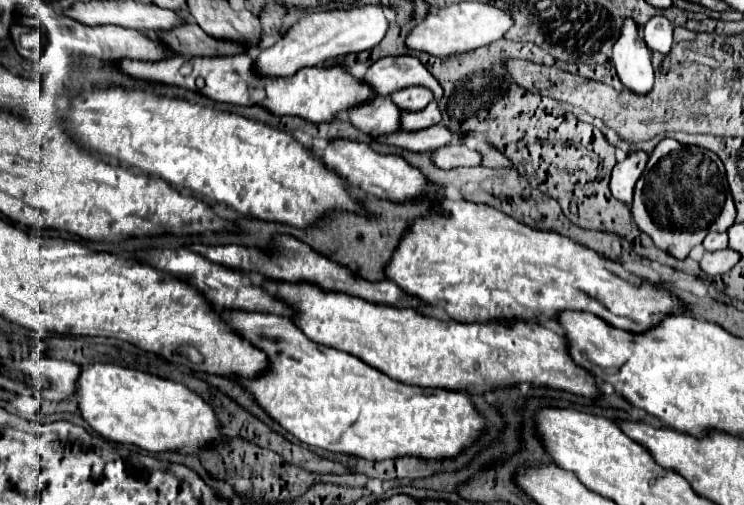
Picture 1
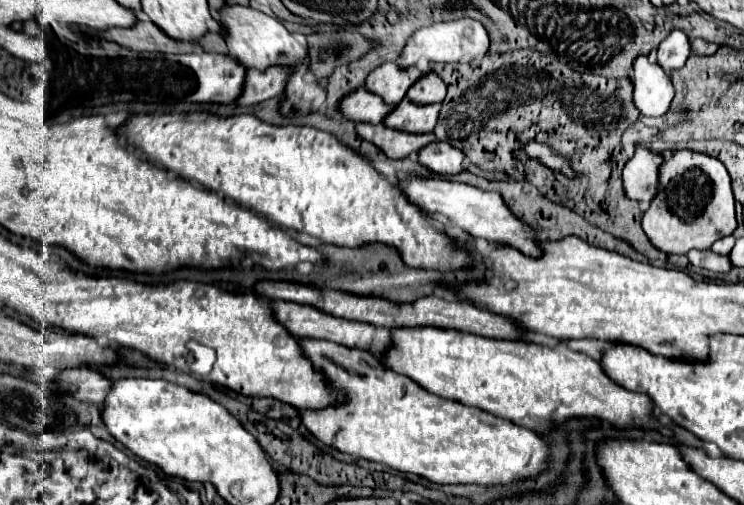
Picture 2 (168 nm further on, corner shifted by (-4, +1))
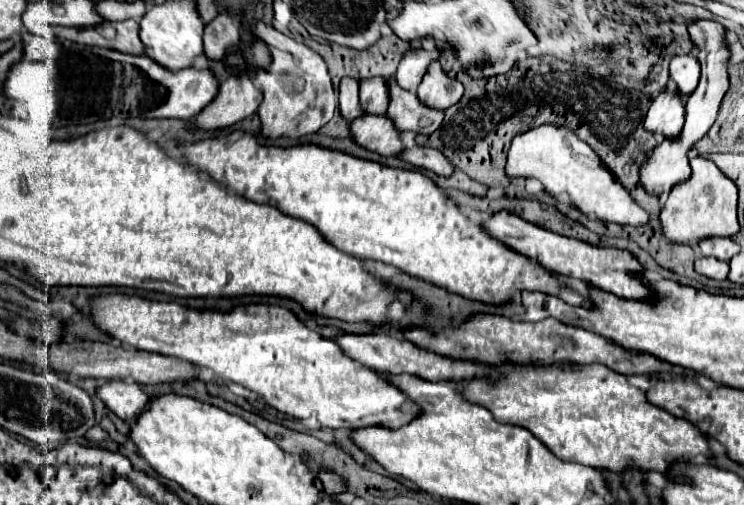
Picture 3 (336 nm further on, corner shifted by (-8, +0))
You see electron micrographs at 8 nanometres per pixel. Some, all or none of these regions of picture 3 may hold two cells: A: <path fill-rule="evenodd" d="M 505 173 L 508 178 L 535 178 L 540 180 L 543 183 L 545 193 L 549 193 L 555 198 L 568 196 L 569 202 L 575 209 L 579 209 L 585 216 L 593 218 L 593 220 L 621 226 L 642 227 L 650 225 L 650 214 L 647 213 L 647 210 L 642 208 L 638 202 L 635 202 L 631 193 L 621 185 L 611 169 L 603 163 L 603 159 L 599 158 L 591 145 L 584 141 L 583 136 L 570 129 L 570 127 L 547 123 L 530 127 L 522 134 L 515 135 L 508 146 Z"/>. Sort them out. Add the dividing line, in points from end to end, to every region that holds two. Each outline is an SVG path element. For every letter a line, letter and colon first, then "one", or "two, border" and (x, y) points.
A: one

